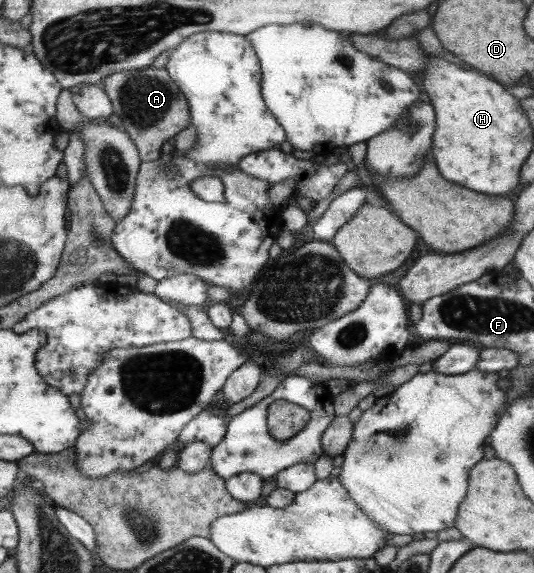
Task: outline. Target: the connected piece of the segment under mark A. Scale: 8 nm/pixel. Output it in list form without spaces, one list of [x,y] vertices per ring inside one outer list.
[[[148,66],[110,74],[102,79],[101,86],[111,99],[113,113],[121,119],[124,131],[138,148],[141,160],[160,159],[162,144],[191,125],[189,103],[166,68]]]

